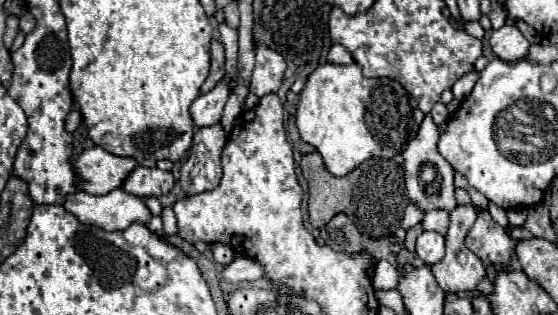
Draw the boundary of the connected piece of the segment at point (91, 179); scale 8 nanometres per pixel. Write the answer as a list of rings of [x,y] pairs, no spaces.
[[[90,147],[74,163],[76,183],[86,193],[106,195],[122,187],[134,167],[138,163],[132,157],[118,157],[102,147]]]

